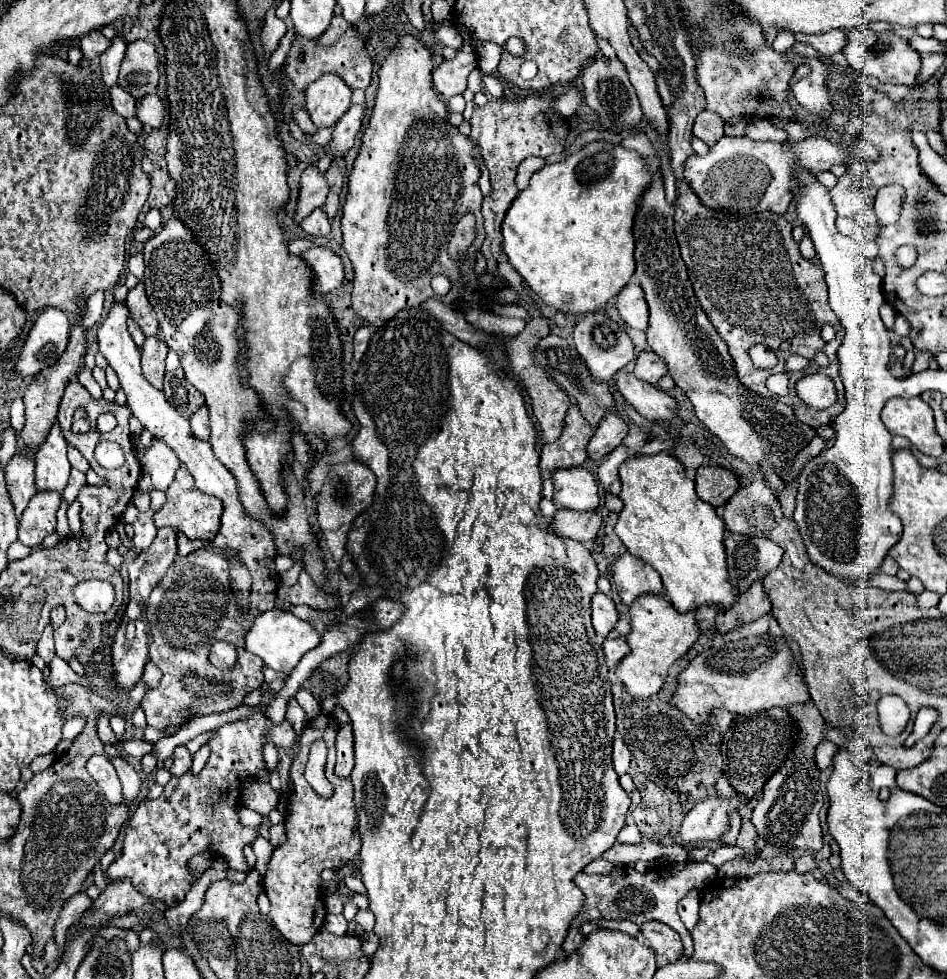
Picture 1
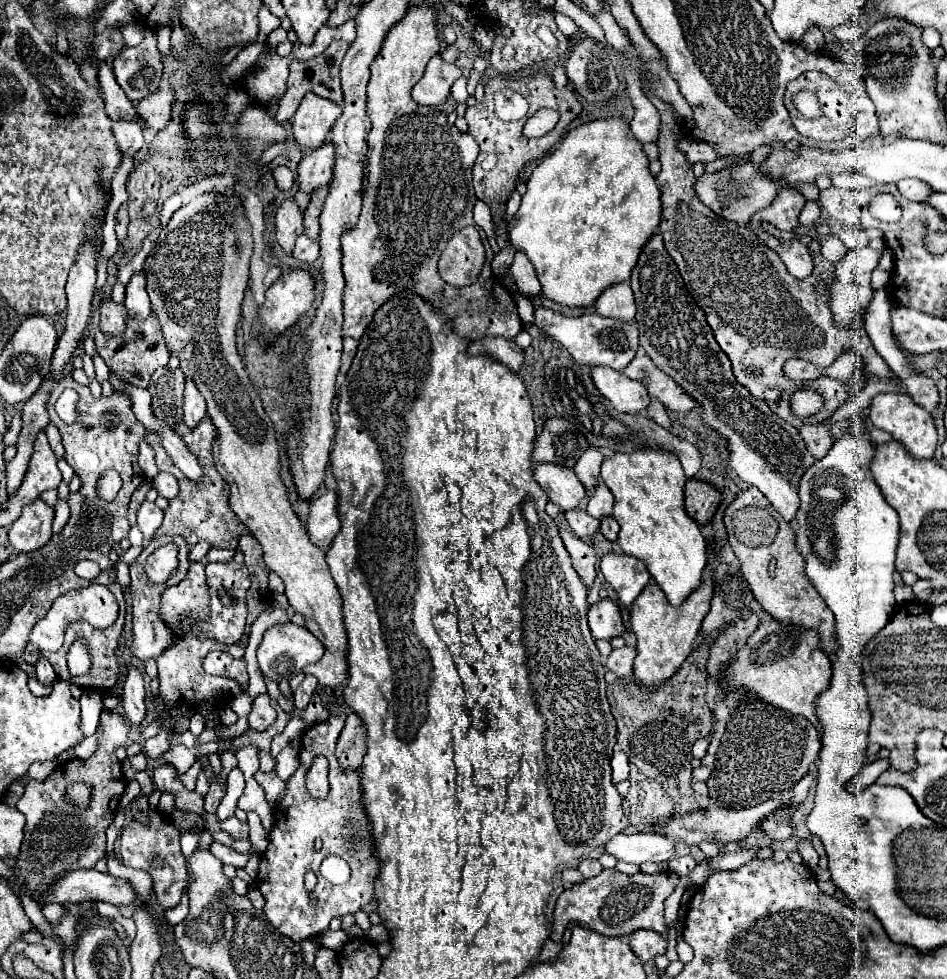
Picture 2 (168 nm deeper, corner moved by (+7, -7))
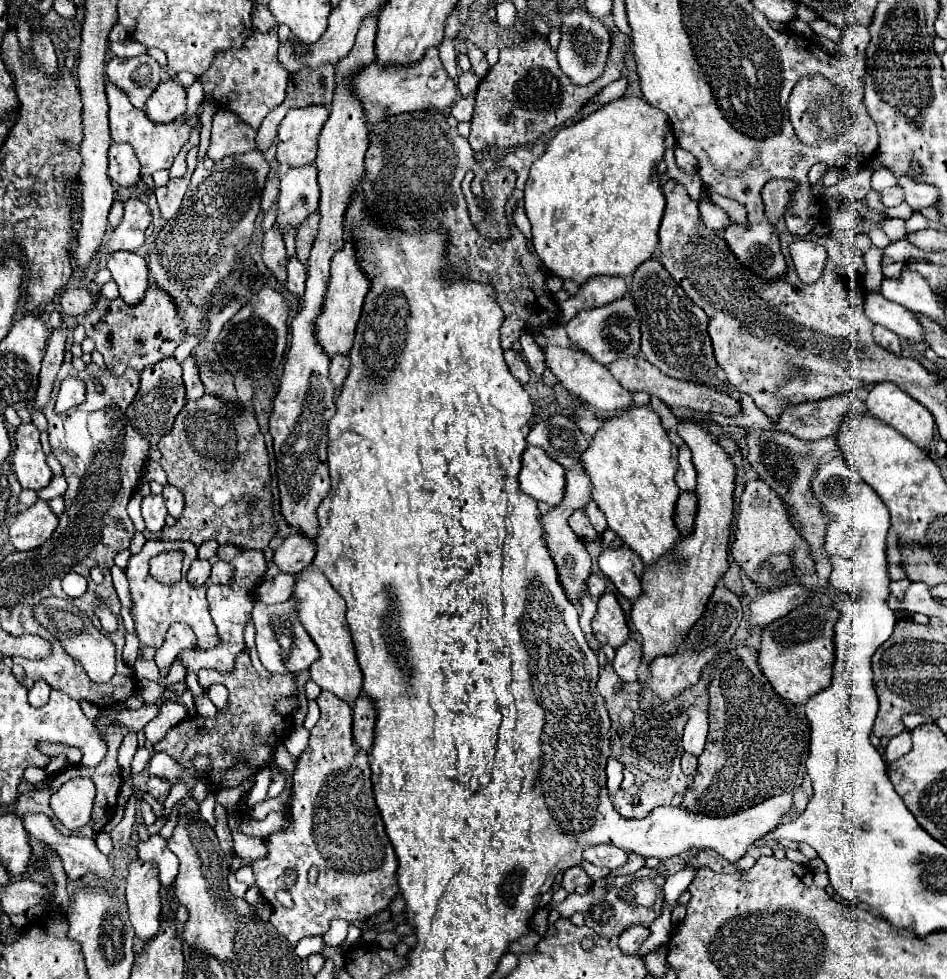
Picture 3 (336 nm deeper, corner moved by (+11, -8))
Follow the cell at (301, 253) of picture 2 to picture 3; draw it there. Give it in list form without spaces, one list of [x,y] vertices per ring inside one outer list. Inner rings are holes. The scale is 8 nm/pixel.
[[[294,255],[288,259],[288,279],[286,287],[300,299],[304,295],[304,281],[306,281],[306,267],[304,263]]]

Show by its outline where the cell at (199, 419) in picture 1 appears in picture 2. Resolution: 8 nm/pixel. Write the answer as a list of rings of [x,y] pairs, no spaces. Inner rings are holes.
[[[186,378],[186,392],[184,392],[184,422],[188,426],[196,426],[200,418],[206,414],[206,402],[198,392],[192,378]]]

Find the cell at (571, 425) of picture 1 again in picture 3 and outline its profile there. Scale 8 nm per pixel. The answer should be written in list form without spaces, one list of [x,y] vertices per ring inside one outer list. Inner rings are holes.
[[[554,415],[534,425],[526,441],[534,447],[542,447],[546,455],[560,463],[564,469],[578,465],[584,449],[588,449],[584,433],[566,415]]]

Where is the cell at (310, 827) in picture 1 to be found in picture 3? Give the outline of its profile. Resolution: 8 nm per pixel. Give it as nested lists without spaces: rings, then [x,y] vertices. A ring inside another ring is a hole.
[[[322,691],[316,699],[320,707],[320,721],[310,731],[308,747],[296,761],[296,771],[292,775],[292,795],[288,805],[288,827],[272,833],[266,839],[268,855],[252,863],[252,871],[256,877],[256,885],[262,897],[272,905],[270,923],[292,943],[296,945],[302,937],[310,935],[324,935],[332,919],[346,919],[358,921],[372,917],[388,907],[392,897],[398,893],[396,883],[396,855],[392,843],[384,831],[382,817],[378,813],[372,783],[370,783],[370,765],[368,753],[358,751],[352,743],[352,709],[348,703],[340,701],[334,693]],[[318,867],[318,881],[312,885],[308,881],[308,869]],[[286,871],[296,873],[296,883],[286,883]],[[276,889],[288,889],[294,907],[286,909],[274,897]]]

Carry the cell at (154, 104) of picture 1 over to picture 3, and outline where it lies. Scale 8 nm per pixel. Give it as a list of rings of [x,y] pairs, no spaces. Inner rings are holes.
[[[172,79],[162,81],[146,101],[144,111],[154,123],[172,123],[186,111],[186,89]]]

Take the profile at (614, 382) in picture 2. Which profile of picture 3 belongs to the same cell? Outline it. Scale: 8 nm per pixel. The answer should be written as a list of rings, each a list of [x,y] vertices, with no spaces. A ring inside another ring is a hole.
[[[548,347],[544,353],[546,353],[546,365],[558,377],[558,381],[564,385],[564,389],[568,389],[572,395],[580,397],[588,405],[602,409],[602,411],[624,411],[634,405],[632,393],[628,389],[624,389],[608,373],[608,369],[604,365],[596,363],[590,355],[584,355],[582,351],[574,351],[568,347],[566,349],[564,347]]]

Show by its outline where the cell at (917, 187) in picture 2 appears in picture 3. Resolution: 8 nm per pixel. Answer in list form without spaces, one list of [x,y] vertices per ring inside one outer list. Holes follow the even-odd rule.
[[[894,185],[894,187],[882,191],[882,203],[884,203],[884,207],[896,207],[902,201],[904,201],[904,189],[900,189],[900,185]]]

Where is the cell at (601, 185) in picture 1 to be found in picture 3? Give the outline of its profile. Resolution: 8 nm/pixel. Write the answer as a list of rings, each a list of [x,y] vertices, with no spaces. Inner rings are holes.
[[[620,97],[612,103],[602,105],[602,109],[590,113],[586,119],[570,125],[570,127],[562,127],[554,139],[548,143],[546,153],[532,163],[530,167],[530,177],[526,181],[524,187],[524,211],[532,223],[532,243],[534,249],[538,253],[538,257],[544,261],[546,269],[562,279],[562,281],[574,281],[576,285],[584,285],[588,279],[596,277],[596,275],[612,275],[612,277],[626,277],[630,273],[636,271],[636,267],[640,263],[644,263],[646,259],[650,259],[656,251],[658,245],[658,227],[660,227],[660,219],[664,213],[664,195],[660,189],[660,183],[656,181],[656,165],[664,155],[664,133],[670,129],[668,125],[668,117],[664,117],[664,113],[660,113],[660,109],[648,105],[648,101],[638,99],[638,97]]]

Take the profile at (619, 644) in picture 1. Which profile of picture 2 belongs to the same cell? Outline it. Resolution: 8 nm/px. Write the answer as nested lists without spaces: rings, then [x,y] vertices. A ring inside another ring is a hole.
[[[624,646],[620,650],[612,650],[606,666],[610,670],[614,670],[620,678],[624,678],[624,676],[630,676],[632,674],[634,658],[636,658],[636,648],[634,646]]]

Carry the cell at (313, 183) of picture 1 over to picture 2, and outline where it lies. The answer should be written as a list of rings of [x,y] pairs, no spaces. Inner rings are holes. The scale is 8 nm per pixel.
[[[284,200],[284,204],[276,212],[276,240],[284,252],[292,252],[296,238],[304,232],[302,226],[304,212],[298,208],[296,200]]]

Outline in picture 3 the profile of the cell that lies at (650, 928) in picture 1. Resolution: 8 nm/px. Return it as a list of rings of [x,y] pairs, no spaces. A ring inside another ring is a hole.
[[[640,925],[630,927],[620,935],[618,947],[628,955],[638,955],[638,951],[640,951],[642,943],[648,939],[648,935],[650,935],[650,929],[646,929],[646,927],[640,927]]]

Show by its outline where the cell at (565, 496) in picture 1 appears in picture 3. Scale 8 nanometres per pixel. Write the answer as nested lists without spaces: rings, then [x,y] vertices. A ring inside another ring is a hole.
[[[528,447],[522,455],[522,471],[518,475],[520,489],[538,501],[556,507],[564,499],[566,479],[564,467],[552,461],[540,447]]]

